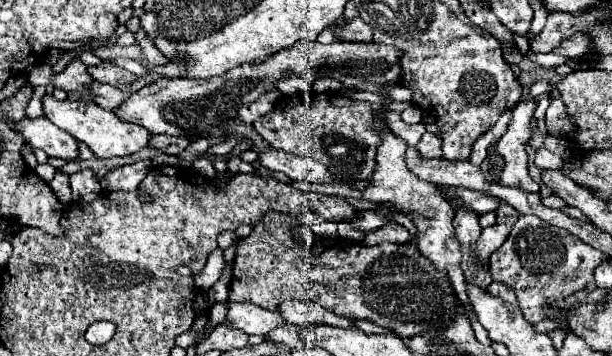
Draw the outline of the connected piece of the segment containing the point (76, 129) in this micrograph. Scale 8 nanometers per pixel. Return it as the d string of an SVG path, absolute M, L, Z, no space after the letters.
M44 94L42 98L44 116L56 124L58 128L72 134L76 140L84 142L96 158L114 158L114 156L130 156L142 148L146 148L150 134L140 126L132 126L130 122L122 122L114 112L102 110L100 106L84 100L56 100L52 94Z

